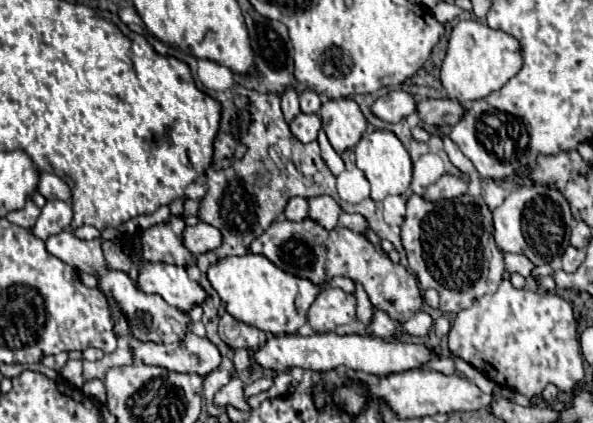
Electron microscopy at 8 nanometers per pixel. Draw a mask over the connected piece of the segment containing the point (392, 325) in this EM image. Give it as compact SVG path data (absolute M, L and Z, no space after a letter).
M373 310L373 324L369 326L369 332L377 338L393 338L395 330L401 332L401 324L397 320L391 320L383 310Z

